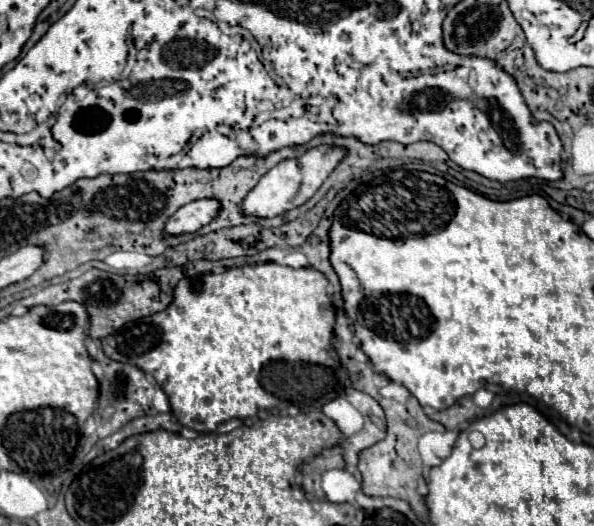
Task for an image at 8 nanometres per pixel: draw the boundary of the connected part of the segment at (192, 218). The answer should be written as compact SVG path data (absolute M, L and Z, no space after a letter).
M195 200L179 208L167 222L165 222L165 234L169 236L181 236L181 234L195 234L201 226L209 224L215 218L215 212L219 212L217 200Z

